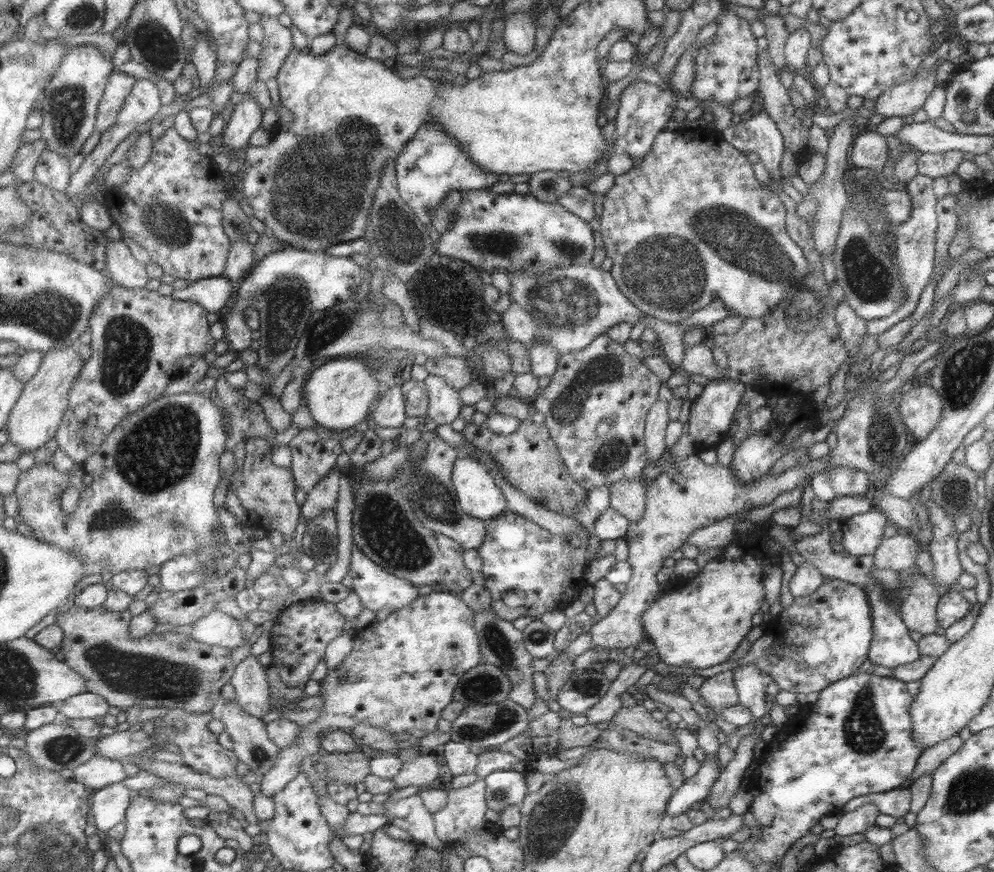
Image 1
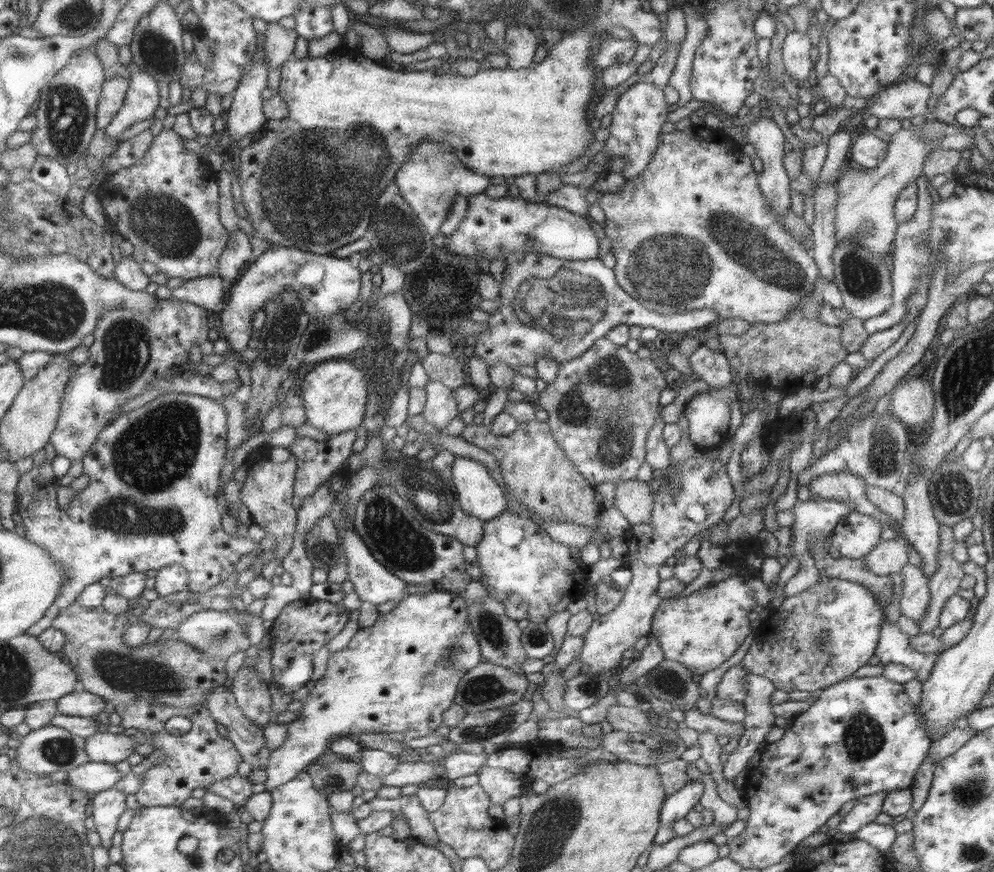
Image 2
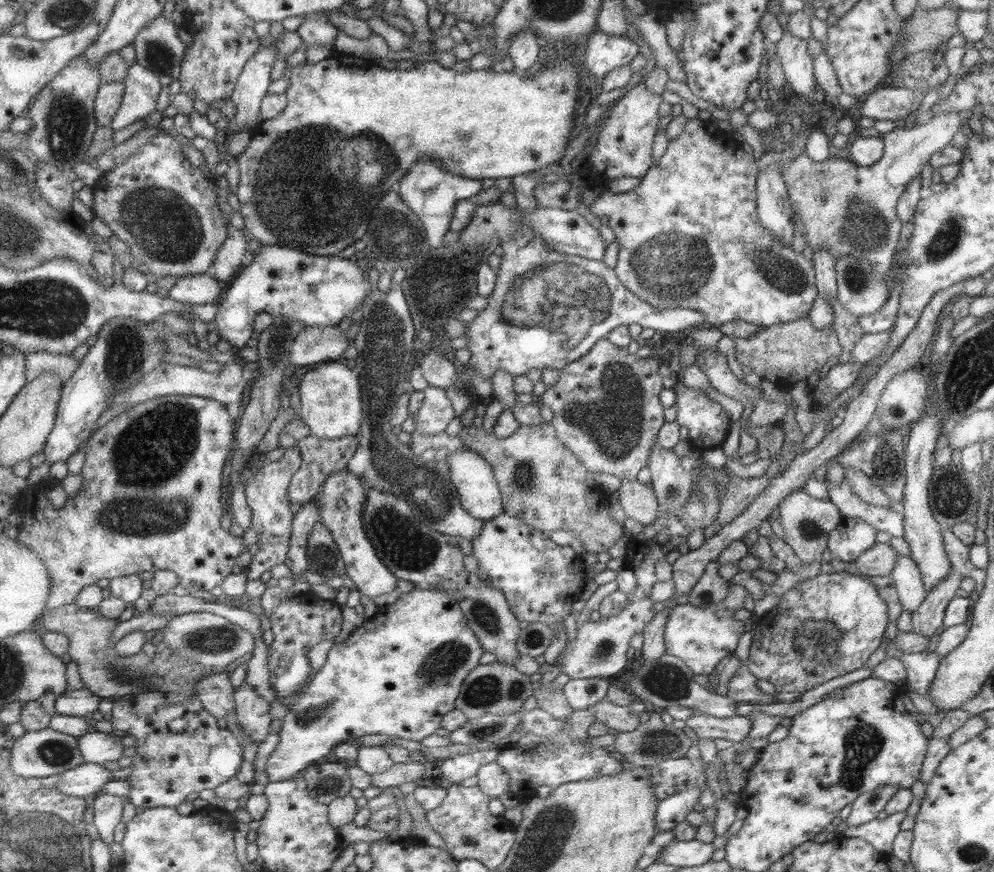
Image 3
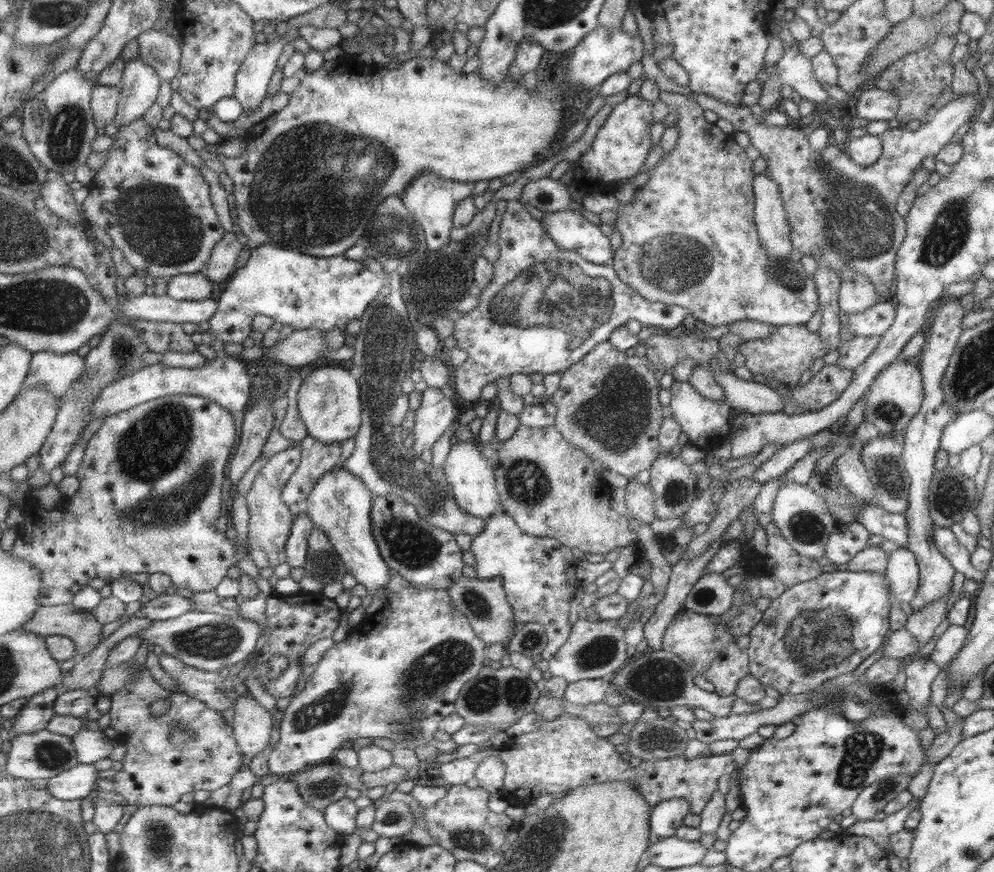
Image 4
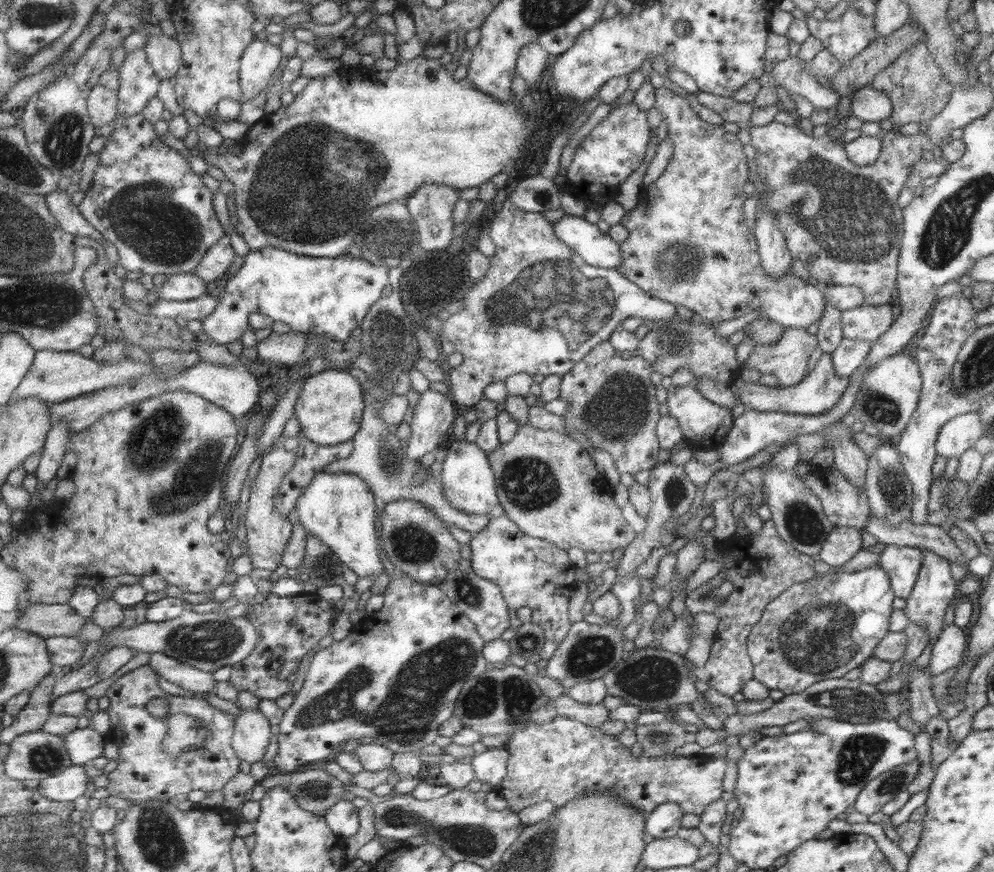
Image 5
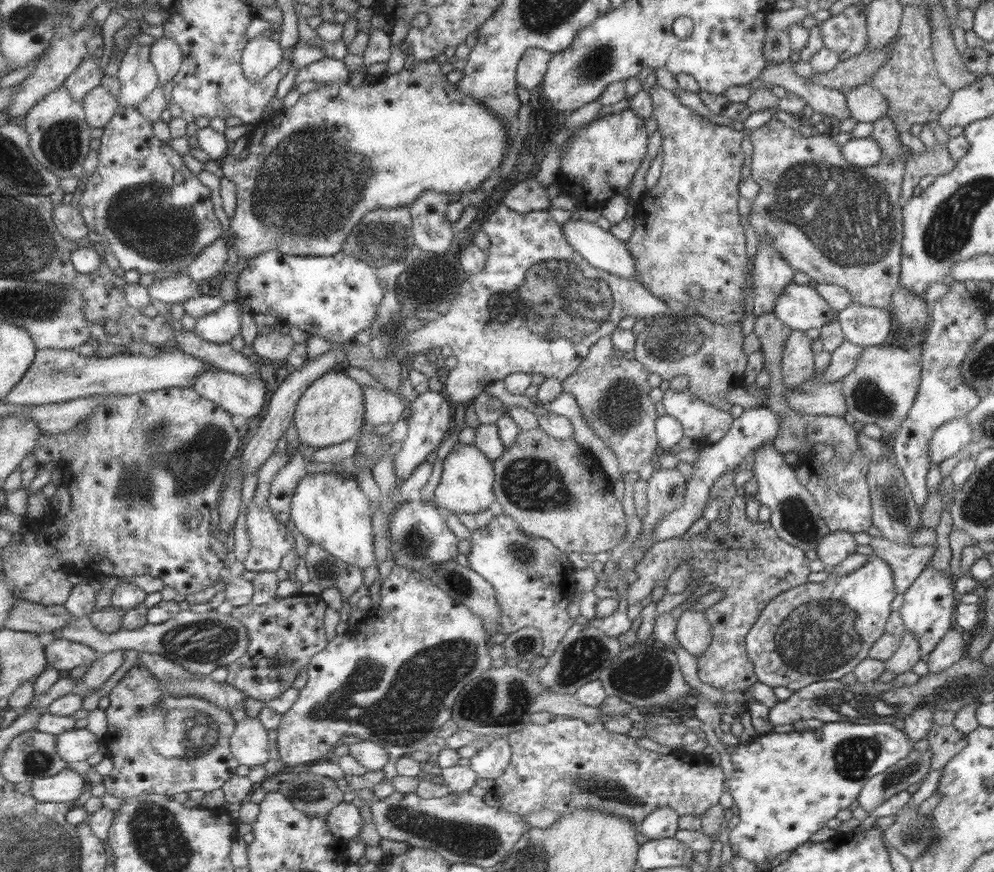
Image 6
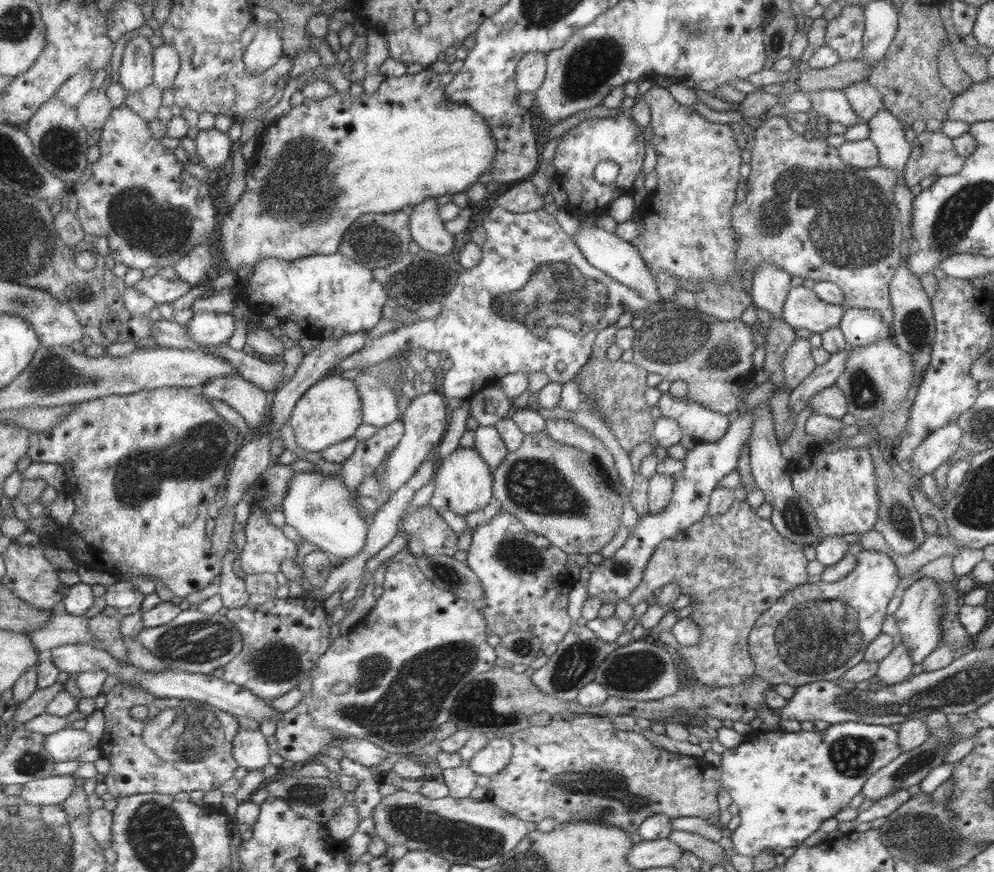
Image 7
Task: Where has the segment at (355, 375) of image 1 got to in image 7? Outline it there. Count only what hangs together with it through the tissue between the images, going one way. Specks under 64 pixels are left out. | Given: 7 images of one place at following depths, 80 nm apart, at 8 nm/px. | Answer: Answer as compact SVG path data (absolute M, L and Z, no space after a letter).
M330 373L315 383L297 403L291 416L296 443L310 453L321 453L331 446L352 439L362 425L362 405L355 380Z

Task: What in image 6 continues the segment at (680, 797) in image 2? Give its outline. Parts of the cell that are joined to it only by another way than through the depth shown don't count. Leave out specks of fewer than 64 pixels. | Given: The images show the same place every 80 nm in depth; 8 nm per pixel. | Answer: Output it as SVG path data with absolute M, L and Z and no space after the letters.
M668 806L652 810L637 825L637 832L648 839L671 838L678 831L679 815Z

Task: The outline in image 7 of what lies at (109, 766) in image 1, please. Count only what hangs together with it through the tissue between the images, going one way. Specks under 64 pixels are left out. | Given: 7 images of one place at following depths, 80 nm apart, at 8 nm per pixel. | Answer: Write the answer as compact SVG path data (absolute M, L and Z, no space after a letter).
M52 775L32 780L23 785L19 797L32 805L62 804L71 795L81 780L75 775Z

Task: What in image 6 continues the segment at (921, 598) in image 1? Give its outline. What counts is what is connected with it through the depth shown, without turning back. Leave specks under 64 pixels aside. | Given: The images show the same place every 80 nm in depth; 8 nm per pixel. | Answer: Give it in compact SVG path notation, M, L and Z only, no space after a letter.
M874 536L868 545L871 548L871 555L883 560L883 563L891 569L893 584L899 594L905 594L937 550L935 546L903 546L889 539Z

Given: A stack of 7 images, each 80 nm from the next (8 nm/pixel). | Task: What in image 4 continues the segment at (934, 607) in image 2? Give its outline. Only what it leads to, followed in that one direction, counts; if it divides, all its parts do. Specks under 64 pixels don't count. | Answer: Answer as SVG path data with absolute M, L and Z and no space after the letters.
M947 595L933 599L921 608L915 609L905 621L904 629L916 638L920 648L931 639L935 628L946 618Z

